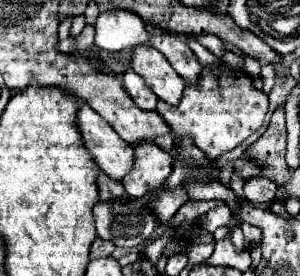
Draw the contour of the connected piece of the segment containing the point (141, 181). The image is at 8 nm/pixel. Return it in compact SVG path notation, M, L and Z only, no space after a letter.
M143 143L133 149L137 155L135 167L123 179L123 187L131 199L137 199L153 189L159 189L165 183L165 179L171 175L173 159L155 143Z

